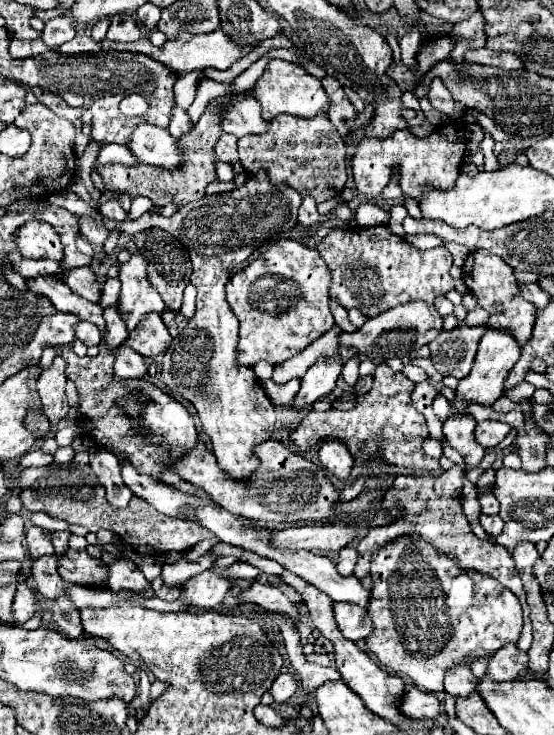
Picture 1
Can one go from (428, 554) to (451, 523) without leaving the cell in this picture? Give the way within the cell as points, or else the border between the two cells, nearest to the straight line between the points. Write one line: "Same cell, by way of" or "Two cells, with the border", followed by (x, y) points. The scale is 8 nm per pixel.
Two cells, with the border (391, 541), (404, 533), (416, 532), (425, 538), (428, 543), (440, 548), (440, 551), (449, 554), (464, 569), (467, 569)

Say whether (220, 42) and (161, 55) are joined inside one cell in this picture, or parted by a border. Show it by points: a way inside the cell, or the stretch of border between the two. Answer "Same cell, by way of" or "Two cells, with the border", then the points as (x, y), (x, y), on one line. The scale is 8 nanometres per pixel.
Same cell, by way of (191, 56)

